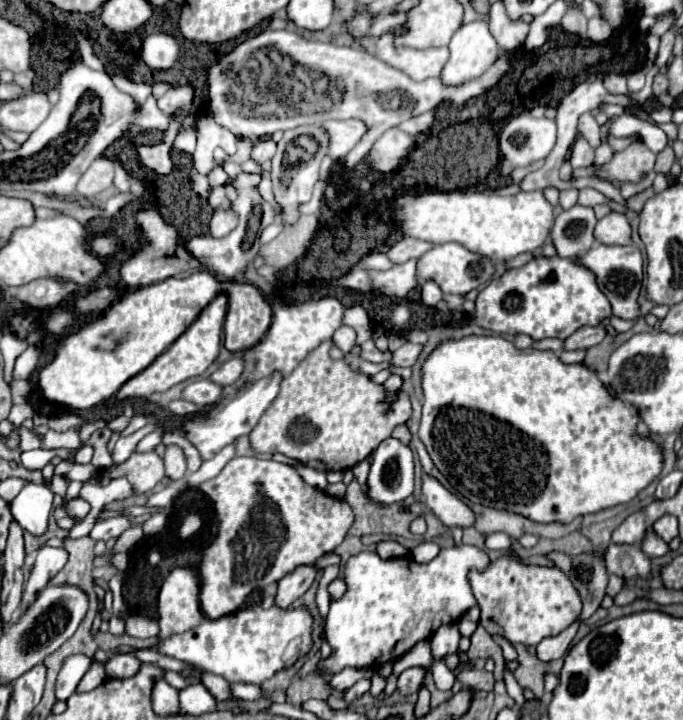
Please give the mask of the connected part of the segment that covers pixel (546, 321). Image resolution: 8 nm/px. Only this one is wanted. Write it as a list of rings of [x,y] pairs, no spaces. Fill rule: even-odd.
[[[534,258],[520,268],[510,268],[500,278],[492,280],[476,298],[476,324],[498,334],[528,334],[534,340],[562,338],[580,330],[582,326],[598,326],[604,318],[610,318],[610,302],[598,290],[596,278],[590,270],[574,264],[570,258]]]

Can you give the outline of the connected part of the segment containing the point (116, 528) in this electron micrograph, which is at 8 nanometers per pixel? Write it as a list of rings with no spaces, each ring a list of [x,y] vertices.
[[[114,516],[114,518],[108,518],[108,520],[100,520],[90,530],[90,538],[106,542],[108,538],[118,538],[128,526],[130,526],[130,522],[124,516]]]

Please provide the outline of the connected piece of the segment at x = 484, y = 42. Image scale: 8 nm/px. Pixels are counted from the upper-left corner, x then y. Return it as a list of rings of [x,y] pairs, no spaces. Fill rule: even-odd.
[[[486,20],[464,24],[450,40],[450,58],[442,70],[444,84],[462,84],[482,76],[498,58],[498,44]]]

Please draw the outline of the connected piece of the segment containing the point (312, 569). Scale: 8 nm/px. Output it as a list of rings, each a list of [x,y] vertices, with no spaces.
[[[304,564],[286,574],[278,582],[278,594],[276,594],[276,604],[280,608],[288,608],[296,598],[300,598],[314,582],[318,574],[318,568],[314,564]]]

